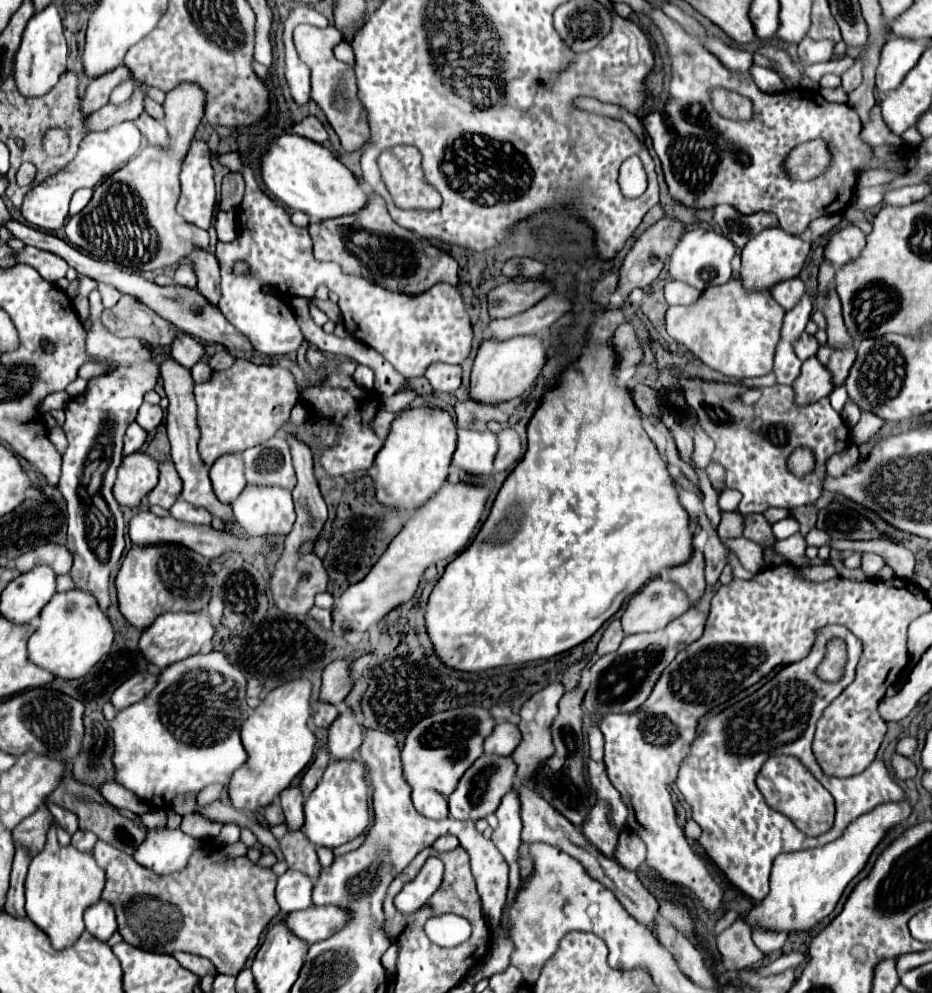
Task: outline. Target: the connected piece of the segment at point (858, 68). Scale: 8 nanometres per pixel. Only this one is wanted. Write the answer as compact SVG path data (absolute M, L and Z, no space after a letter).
M856 60L854 68L850 68L848 72L842 74L842 90L846 94L850 94L852 90L856 90L860 86L860 82L862 82L862 62Z

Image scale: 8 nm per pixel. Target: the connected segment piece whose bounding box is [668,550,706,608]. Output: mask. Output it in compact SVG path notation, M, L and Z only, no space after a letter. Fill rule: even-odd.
M694 550L690 562L686 562L682 566L676 566L676 568L670 568L668 570L668 578L686 592L686 596L690 600L690 608L694 608L696 602L702 598L702 594L706 590L704 556L702 556L702 552Z

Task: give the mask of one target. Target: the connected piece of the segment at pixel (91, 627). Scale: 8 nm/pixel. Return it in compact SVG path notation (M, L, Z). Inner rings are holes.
M74 588L52 596L52 600L44 606L44 612L40 612L38 628L28 640L28 658L58 678L74 680L86 676L90 668L110 652L112 640L112 624L100 610L96 598Z

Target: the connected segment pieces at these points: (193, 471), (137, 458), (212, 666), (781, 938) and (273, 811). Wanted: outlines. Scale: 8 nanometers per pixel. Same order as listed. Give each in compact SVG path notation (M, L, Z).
M166 358L162 360L160 364L160 374L162 374L162 380L164 380L164 390L166 390L166 396L170 400L170 406L168 406L168 414L166 414L166 428L168 428L168 438L170 438L170 444L172 444L172 460L176 464L176 470L184 482L184 488L182 488L182 494L180 498L190 502L192 506L198 506L198 508L206 508L212 516L220 518L224 524L232 522L234 520L234 514L232 514L232 508L228 504L222 504L214 490L212 490L212 484L210 484L210 478L208 478L208 466L202 462L200 454L198 454L198 438L200 438L200 430L198 430L198 424L196 424L196 402L194 402L194 380L192 380L192 374L188 368L184 368L182 364L178 364L176 360L172 358Z
M146 452L126 456L114 482L114 498L120 506L136 508L142 498L158 484L158 462Z
M200 652L188 660L180 660L180 664L172 664L172 668L160 674L160 684L144 700L120 710L110 722L114 730L114 780L154 808L166 808L174 796L200 792L214 782L228 784L232 772L246 762L240 726L244 716L248 718L248 712L246 676L224 652Z
M754 930L752 932L752 940L754 940L754 944L764 954L770 954L770 952L776 952L776 950L780 950L784 946L786 934L784 932L762 932L762 930Z
M278 800L272 802L270 806L266 806L266 820L268 820L270 826L276 826L276 824L284 822L284 812L282 812L282 806L280 806Z

